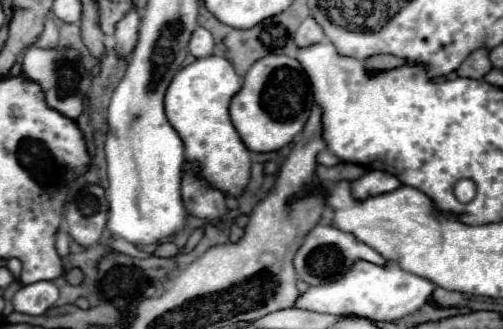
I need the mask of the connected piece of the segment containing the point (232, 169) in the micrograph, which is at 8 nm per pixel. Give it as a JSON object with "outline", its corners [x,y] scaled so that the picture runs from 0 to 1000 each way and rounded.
{"outline":[[[423,119],[423,167],[388,179],[352,216],[328,283],[328,350],[368,435],[368,483],[400,495],[400,532],[408,532],[431,581],[447,581],[451,599],[467,605],[483,593],[499,538],[499,465],[455,362],[455,313],[475,271],[479,234],[447,173],[427,167]]]}

